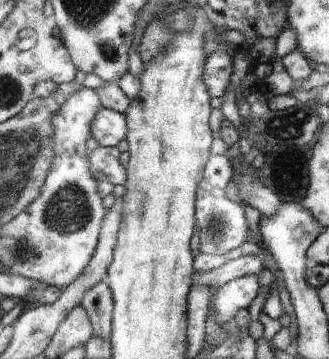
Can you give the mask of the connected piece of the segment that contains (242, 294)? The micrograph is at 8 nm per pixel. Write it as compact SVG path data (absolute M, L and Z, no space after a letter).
M246 276L233 279L221 286L215 294L217 321L223 325L237 315L237 311L248 309L260 291L258 277Z

